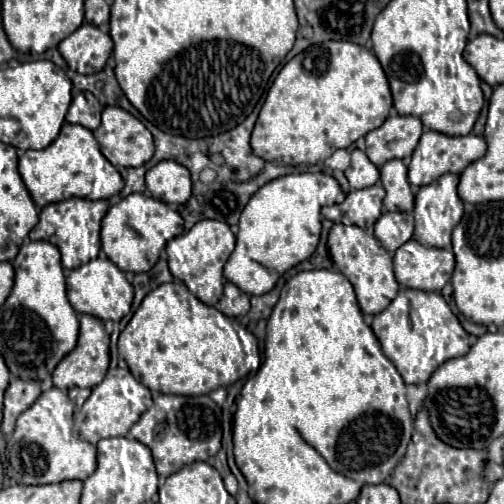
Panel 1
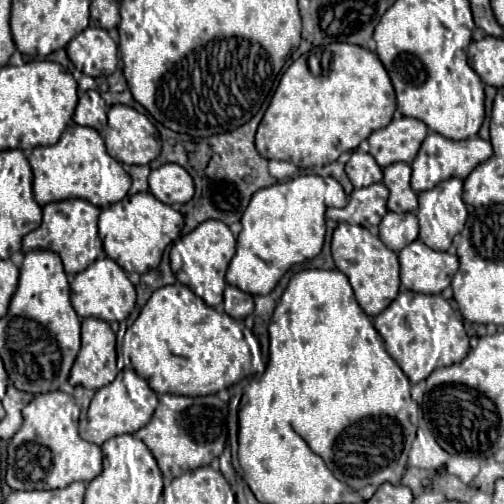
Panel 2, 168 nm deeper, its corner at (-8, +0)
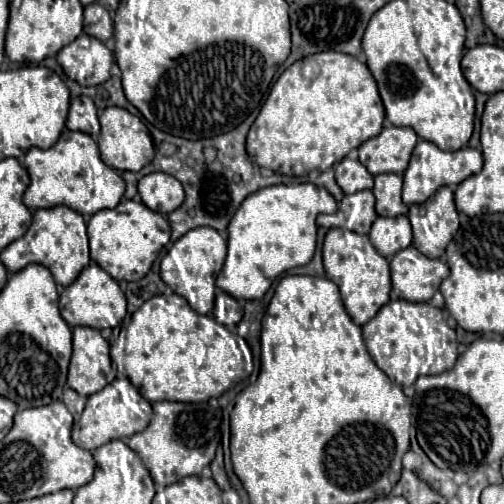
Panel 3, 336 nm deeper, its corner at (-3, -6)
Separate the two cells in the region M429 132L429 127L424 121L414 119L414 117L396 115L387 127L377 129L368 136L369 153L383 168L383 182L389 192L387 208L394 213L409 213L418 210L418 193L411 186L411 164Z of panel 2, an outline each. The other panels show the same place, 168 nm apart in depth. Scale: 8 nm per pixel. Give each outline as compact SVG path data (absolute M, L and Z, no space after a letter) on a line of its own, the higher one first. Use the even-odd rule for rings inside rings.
M396 115L387 127L368 136L369 153L381 168L396 162L412 164L429 132L424 121Z
M392 163L383 168L383 182L389 197L387 208L394 213L409 213L418 210L418 193L411 186L411 164Z

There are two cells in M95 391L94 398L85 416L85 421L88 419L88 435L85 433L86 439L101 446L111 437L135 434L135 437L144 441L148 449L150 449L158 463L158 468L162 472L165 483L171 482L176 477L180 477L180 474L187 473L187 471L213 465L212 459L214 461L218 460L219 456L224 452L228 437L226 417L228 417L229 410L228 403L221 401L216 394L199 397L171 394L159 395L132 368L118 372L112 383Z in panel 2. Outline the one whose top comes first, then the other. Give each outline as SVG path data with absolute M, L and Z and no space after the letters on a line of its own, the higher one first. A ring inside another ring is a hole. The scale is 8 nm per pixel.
M132 368L118 372L112 383L95 391L85 416L85 421L88 419L88 435L85 433L85 437L89 442L99 446L111 437L135 434L151 421L154 410L159 405L159 394L153 391L147 381L137 375Z
M162 394L159 395L159 405L154 410L151 421L136 431L135 437L148 446L162 472L163 481L169 483L176 477L180 477L180 474L198 469L198 467L211 466L214 463L212 459L218 460L227 445L228 411L228 403L221 401L216 394L199 397Z

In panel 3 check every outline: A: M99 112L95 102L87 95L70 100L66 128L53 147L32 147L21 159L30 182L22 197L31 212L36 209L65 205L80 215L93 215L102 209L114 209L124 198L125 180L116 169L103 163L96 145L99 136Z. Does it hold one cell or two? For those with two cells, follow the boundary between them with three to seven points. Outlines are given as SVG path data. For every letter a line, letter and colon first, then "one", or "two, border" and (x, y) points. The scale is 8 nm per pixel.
A: two, border (66, 128), (80, 130), (95, 140)

